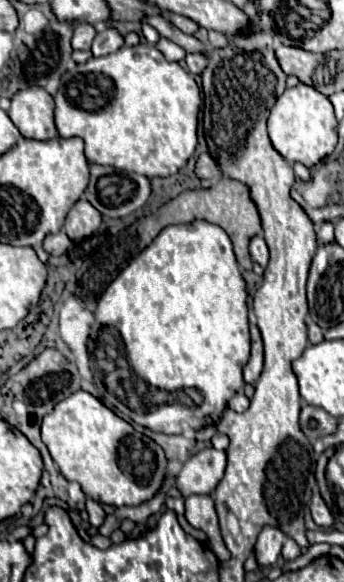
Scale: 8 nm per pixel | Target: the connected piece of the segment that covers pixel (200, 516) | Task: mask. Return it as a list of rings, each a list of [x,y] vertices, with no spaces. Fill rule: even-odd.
[[[194,494],[194,496],[188,496],[186,502],[186,520],[208,534],[208,540],[210,540],[210,550],[218,556],[220,562],[226,562],[230,560],[231,553],[228,552],[228,548],[224,546],[222,542],[222,536],[220,536],[220,528],[218,528],[218,516],[216,516],[216,510],[214,510],[214,500],[208,496],[208,494]]]

